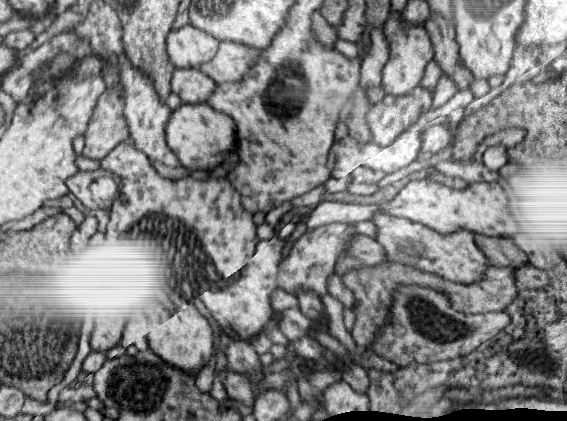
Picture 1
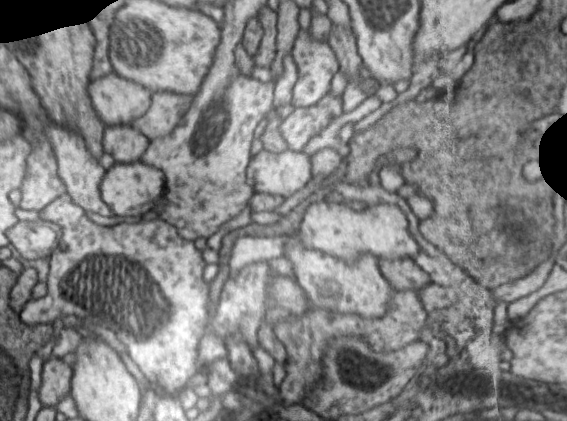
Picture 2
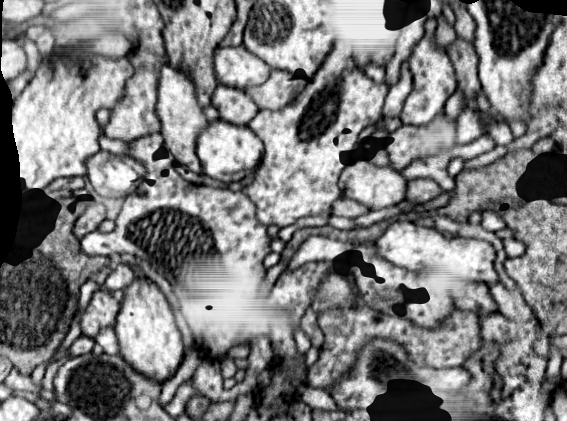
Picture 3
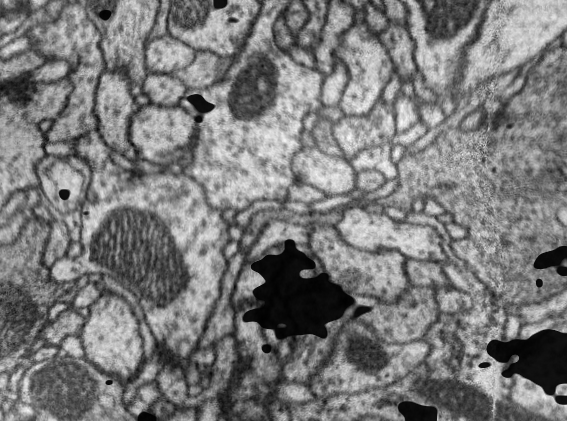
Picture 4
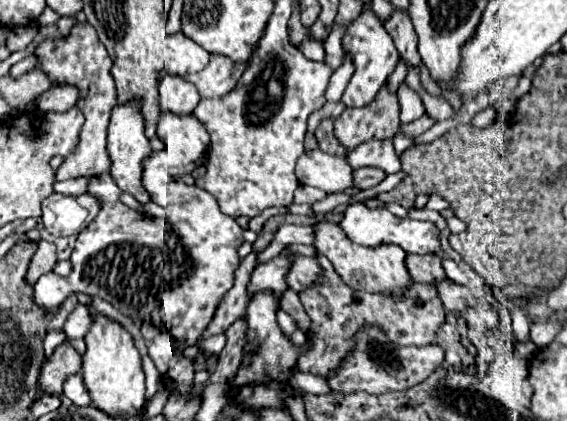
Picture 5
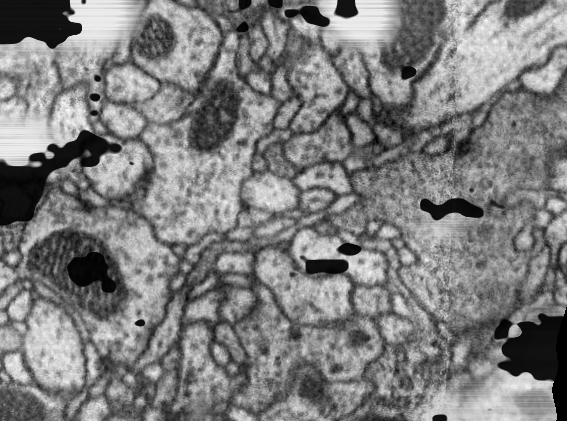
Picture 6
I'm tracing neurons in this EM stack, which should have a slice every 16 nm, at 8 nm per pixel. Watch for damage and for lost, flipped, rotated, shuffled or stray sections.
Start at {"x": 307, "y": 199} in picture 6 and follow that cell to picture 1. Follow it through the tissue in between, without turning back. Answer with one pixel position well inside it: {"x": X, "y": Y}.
{"x": 437, "y": 138}

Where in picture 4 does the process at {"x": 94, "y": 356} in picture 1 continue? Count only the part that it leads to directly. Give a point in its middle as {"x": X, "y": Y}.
{"x": 48, "y": 352}

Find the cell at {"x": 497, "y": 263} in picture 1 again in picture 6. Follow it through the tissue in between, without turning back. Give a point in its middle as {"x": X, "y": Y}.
{"x": 367, "y": 301}

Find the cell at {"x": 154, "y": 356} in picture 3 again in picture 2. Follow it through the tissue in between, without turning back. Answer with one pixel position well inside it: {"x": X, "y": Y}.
{"x": 107, "y": 397}

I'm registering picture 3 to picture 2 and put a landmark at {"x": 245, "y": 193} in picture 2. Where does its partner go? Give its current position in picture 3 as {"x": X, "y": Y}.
{"x": 332, "y": 195}

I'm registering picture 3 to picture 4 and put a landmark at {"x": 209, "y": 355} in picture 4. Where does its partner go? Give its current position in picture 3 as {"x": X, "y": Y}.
{"x": 245, "y": 350}

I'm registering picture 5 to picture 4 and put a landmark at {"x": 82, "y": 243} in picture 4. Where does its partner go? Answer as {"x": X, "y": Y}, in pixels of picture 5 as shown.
{"x": 71, "y": 262}

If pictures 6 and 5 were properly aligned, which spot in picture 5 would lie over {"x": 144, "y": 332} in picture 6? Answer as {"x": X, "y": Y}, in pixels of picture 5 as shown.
{"x": 209, "y": 302}

